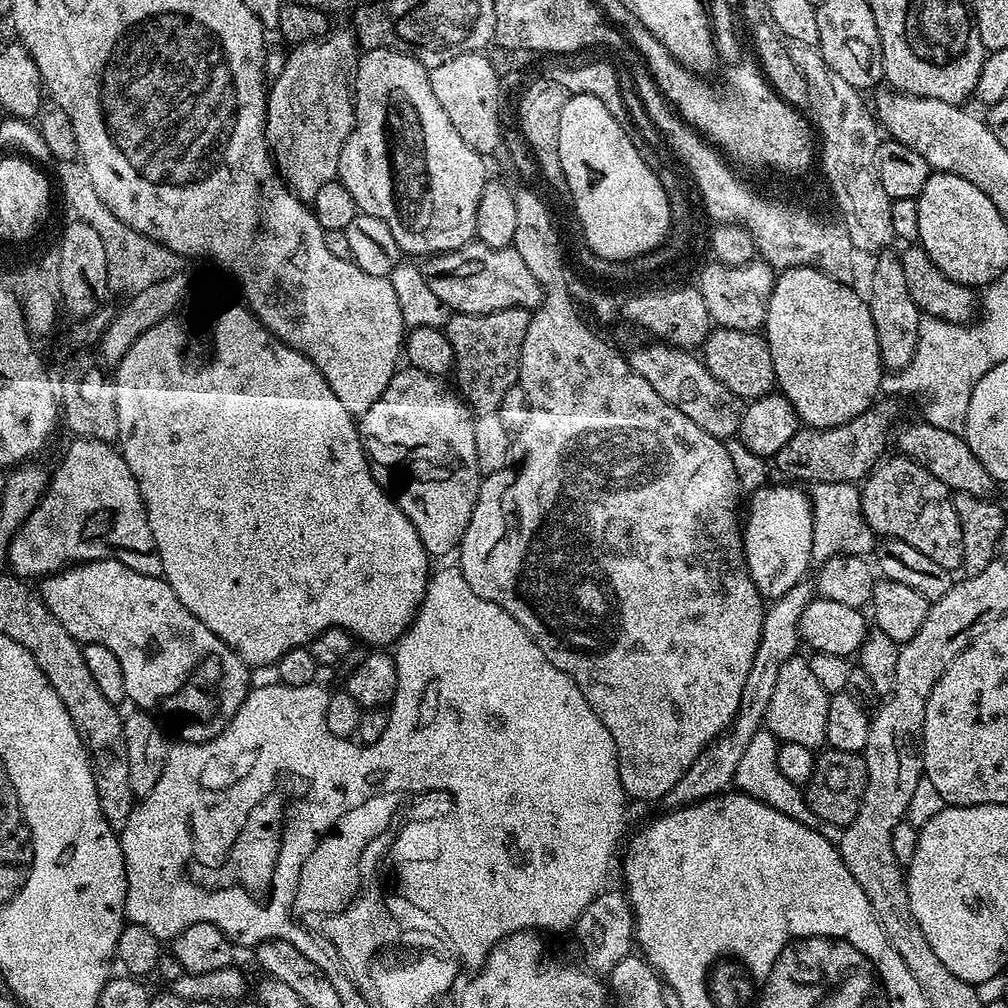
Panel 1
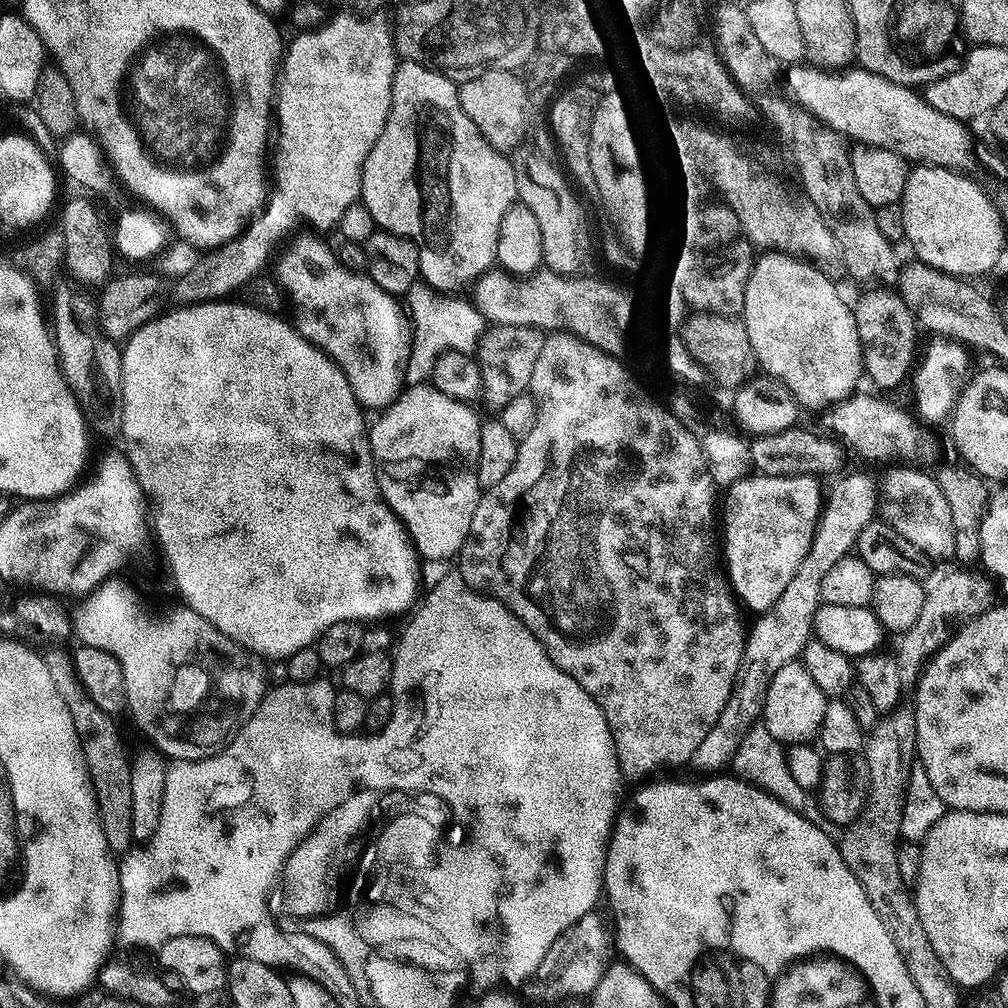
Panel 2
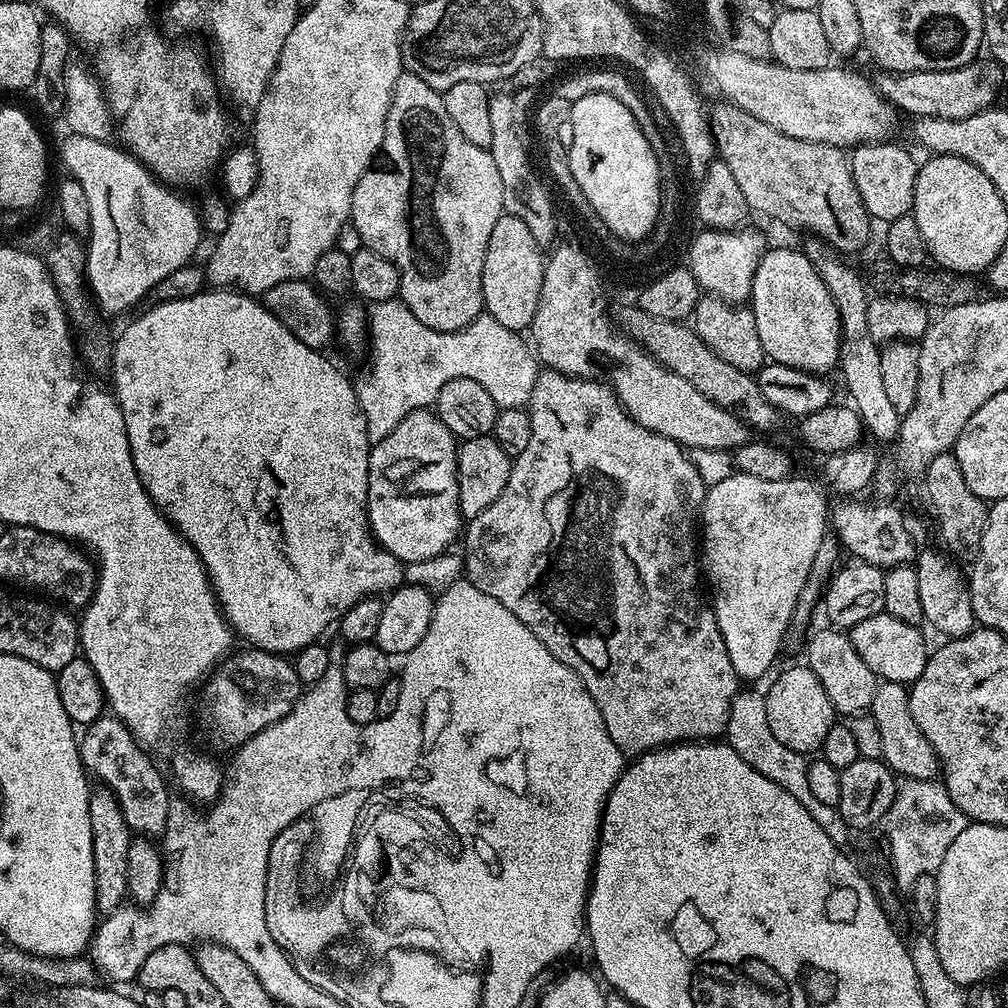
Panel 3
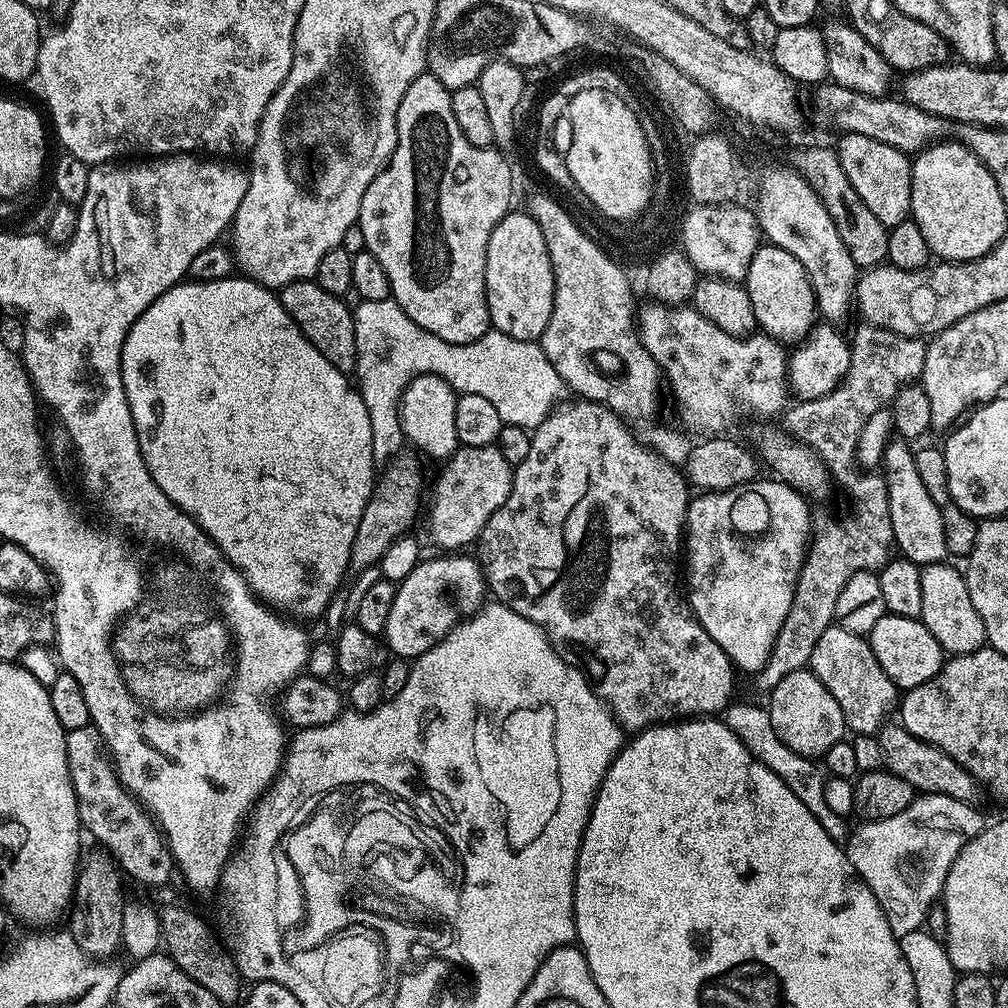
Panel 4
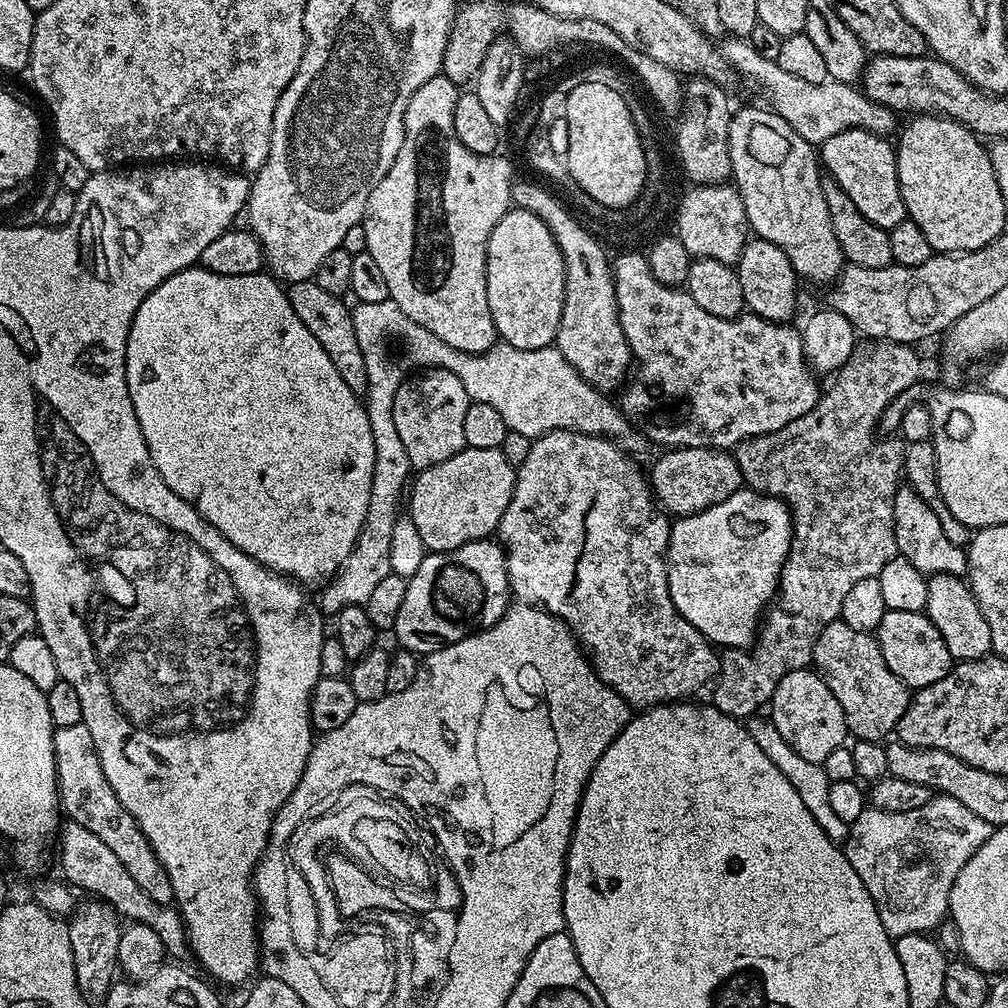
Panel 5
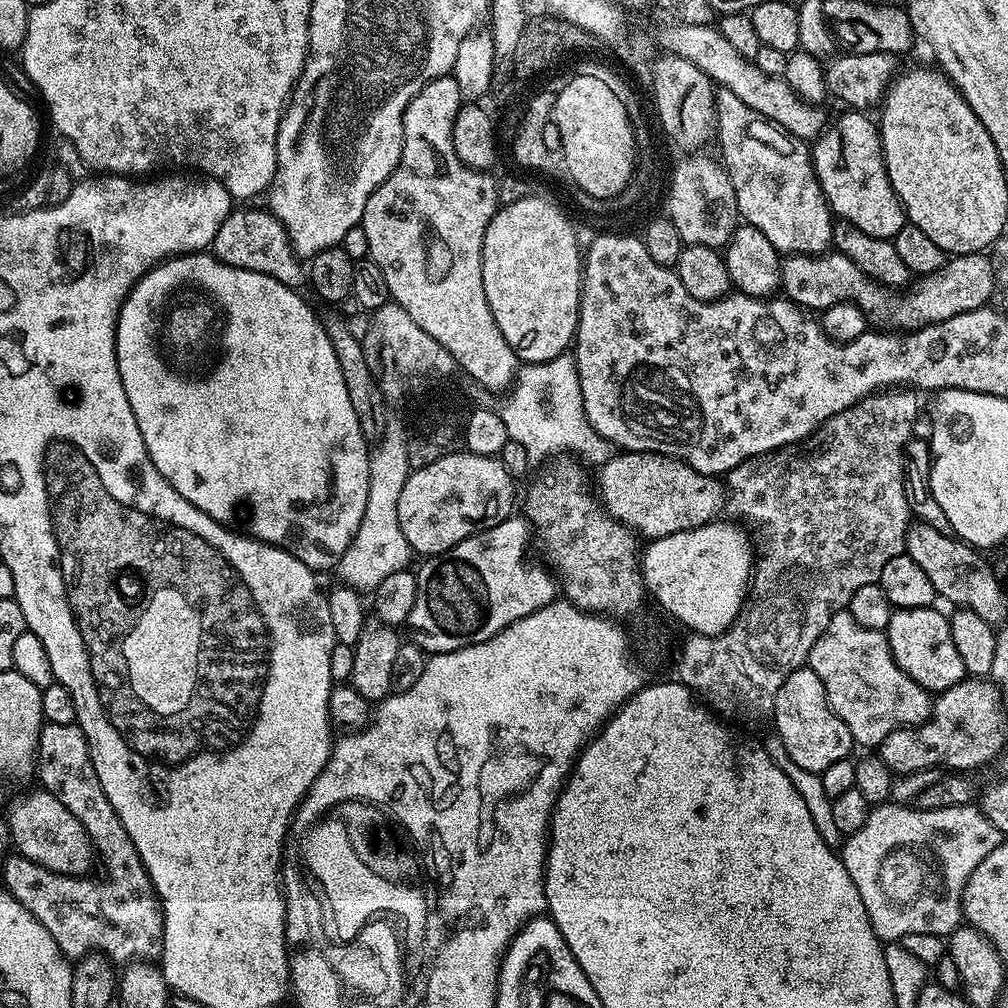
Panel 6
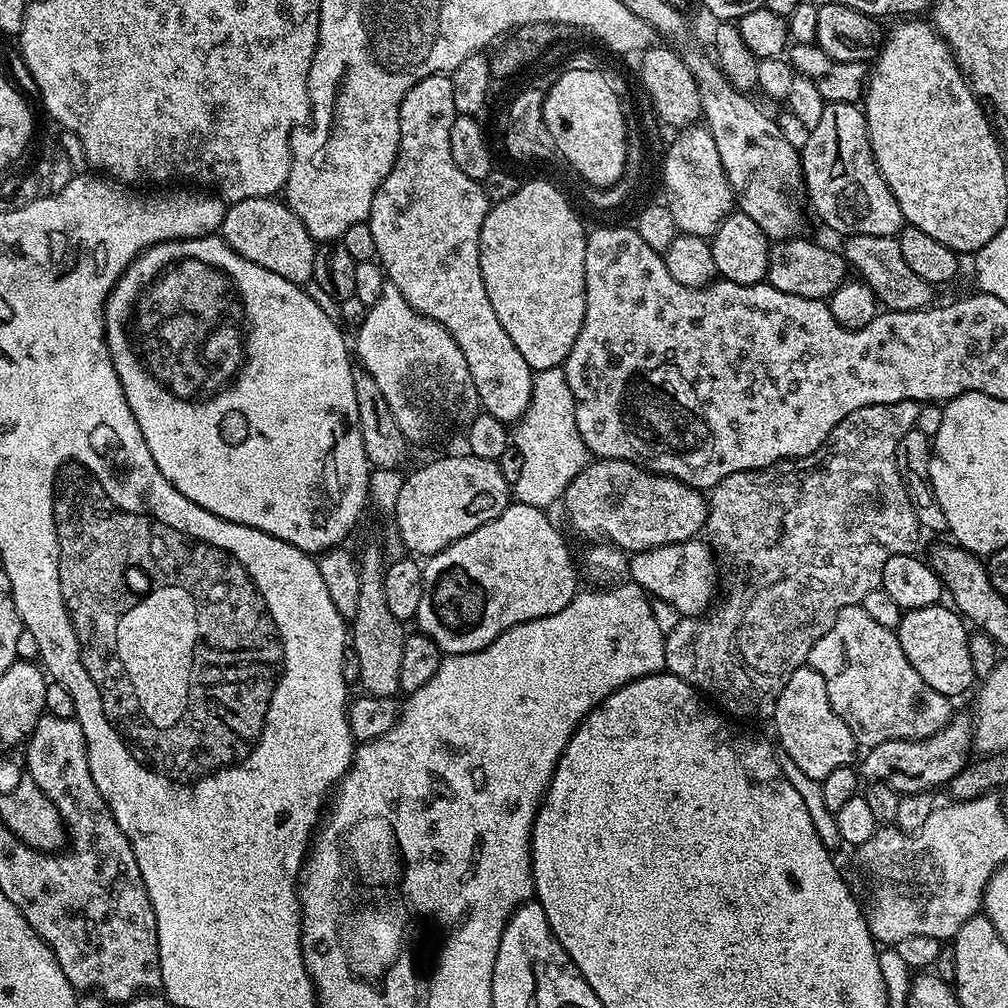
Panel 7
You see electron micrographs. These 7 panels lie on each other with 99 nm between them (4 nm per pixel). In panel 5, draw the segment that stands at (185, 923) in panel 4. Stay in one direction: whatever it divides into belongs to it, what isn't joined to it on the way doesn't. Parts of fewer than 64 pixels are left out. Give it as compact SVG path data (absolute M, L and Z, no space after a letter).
M70 820L59 831L57 846L58 862L63 874L61 877L73 889L85 888L88 894L103 900L111 908L115 908L125 921L150 926L150 930L154 930L154 934L162 938L162 946L169 957L180 958L176 956L187 957L189 955L188 930L184 926L184 918L180 915L180 909L154 902L146 894L146 890L142 890L142 886L138 886L134 878L130 878L130 872L126 870L126 866L118 861L114 850L111 850L102 838L98 838L96 834L91 833L76 821Z

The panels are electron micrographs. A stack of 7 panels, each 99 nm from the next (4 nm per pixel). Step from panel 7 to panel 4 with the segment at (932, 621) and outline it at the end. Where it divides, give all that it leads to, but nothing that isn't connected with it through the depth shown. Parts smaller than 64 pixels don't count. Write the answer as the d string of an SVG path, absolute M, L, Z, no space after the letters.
M885 614L874 622L872 631L866 636L868 645L874 650L874 658L878 658L878 666L886 670L889 678L895 682L897 689L907 690L914 686L922 686L944 665L946 653L938 639L930 634L930 630L921 619L902 618Z

